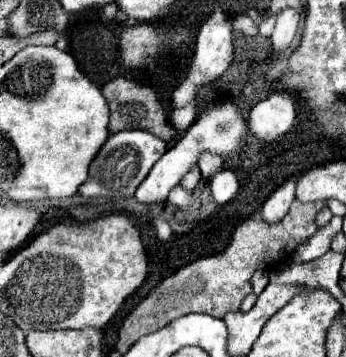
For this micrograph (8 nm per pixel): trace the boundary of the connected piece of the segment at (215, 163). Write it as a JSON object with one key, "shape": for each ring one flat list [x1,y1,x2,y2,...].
{"shape":[[204,152,204,154,200,156,198,168,200,168,200,172,202,172,202,178,210,180,212,176,216,176,216,174,222,170,222,160,220,160,216,154]]}

